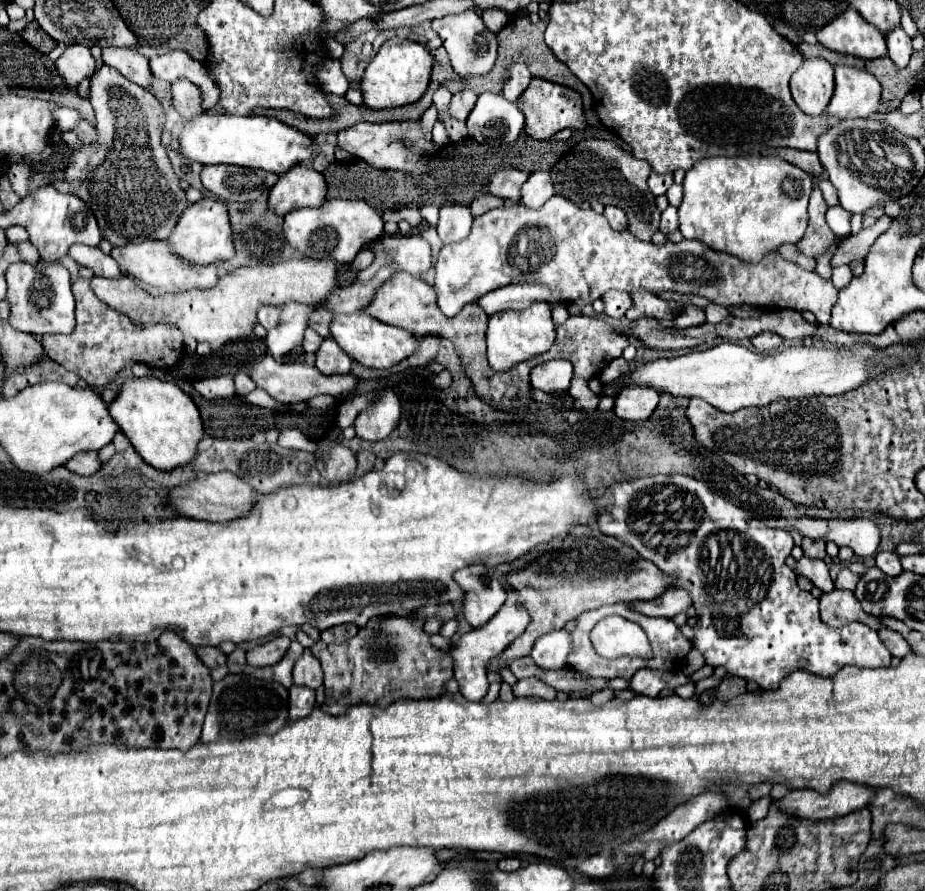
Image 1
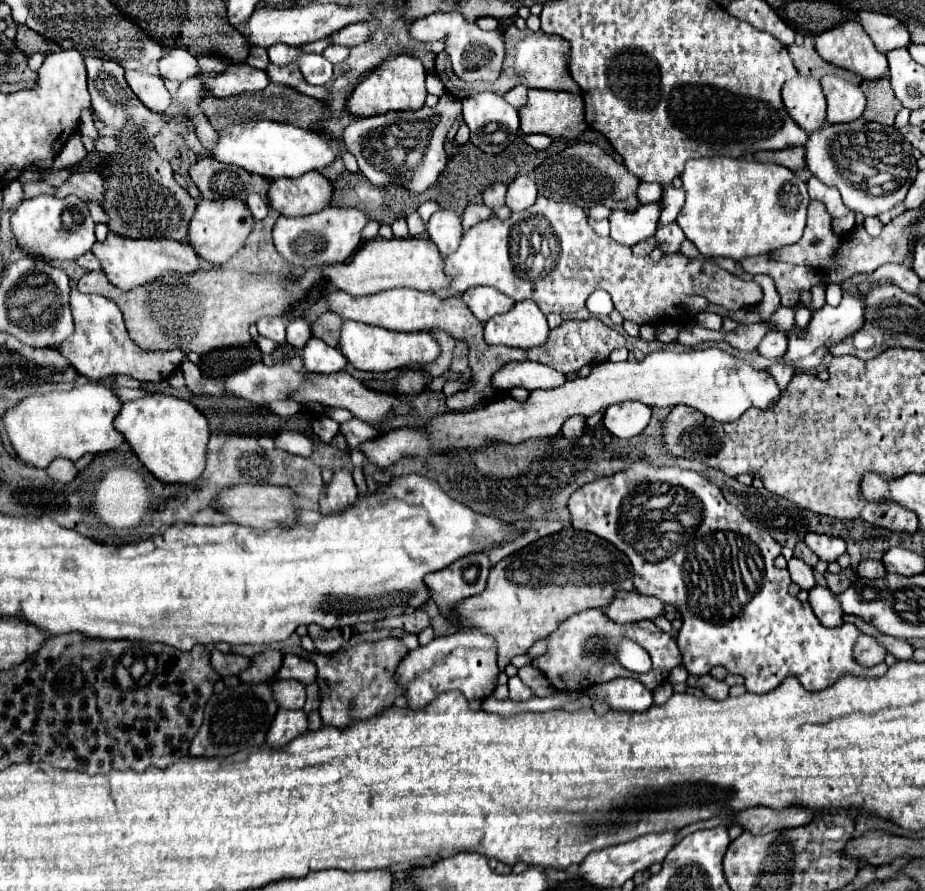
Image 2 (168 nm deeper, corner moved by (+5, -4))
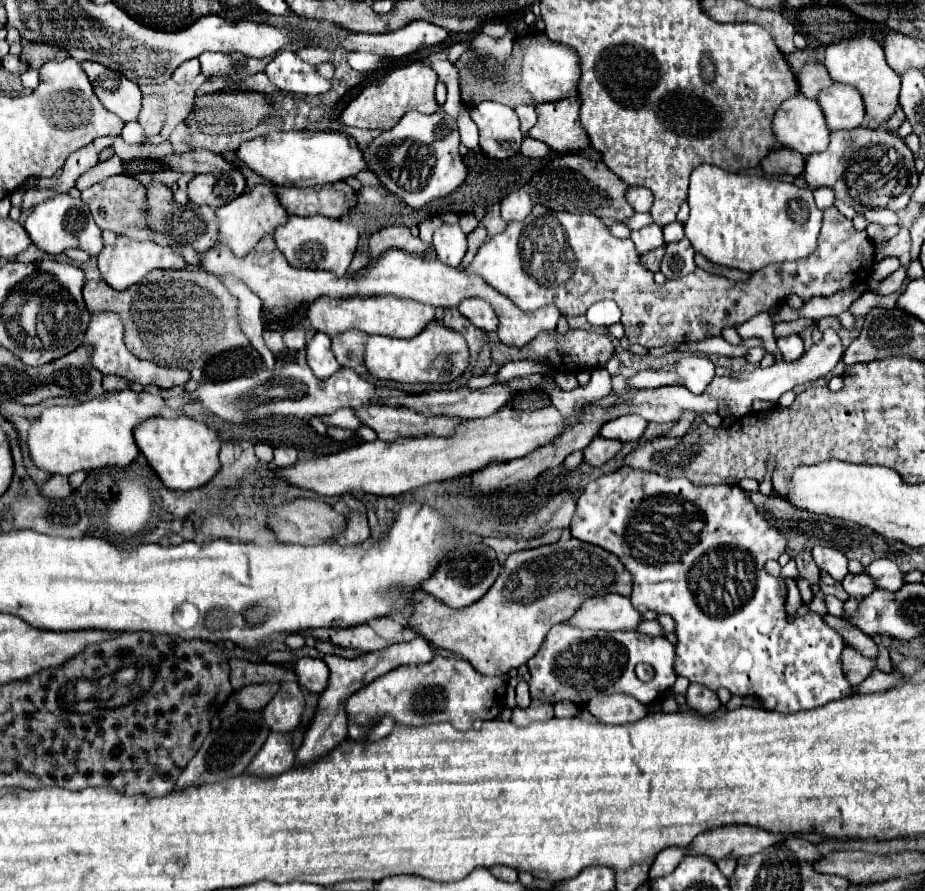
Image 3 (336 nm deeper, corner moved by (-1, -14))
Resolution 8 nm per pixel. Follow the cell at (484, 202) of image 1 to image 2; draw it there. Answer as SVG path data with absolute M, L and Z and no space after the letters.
M468 205L466 211L464 211L464 215L462 215L462 227L464 227L464 231L468 231L476 223L488 219L490 215L492 215L492 211L486 205Z

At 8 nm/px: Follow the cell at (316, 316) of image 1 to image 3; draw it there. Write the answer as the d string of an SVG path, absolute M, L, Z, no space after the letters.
M350 329L336 337L332 337L332 351L342 367L358 367L362 365L362 347L364 347L364 333Z

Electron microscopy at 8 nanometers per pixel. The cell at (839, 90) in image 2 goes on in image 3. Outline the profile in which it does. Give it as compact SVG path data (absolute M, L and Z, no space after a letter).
M832 83L830 87L822 89L818 103L826 115L830 131L856 129L862 125L866 115L862 95L844 83Z

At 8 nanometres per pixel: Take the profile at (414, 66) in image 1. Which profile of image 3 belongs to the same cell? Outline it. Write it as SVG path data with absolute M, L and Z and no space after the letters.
M410 63L404 67L398 67L390 71L380 83L374 83L366 87L350 105L342 111L340 121L348 127L362 127L362 129L392 129L398 119L410 109L420 113L434 113L438 111L436 99L434 99L434 87L436 87L436 73L426 63Z

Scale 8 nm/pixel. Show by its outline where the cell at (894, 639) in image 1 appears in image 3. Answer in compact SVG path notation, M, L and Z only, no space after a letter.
M846 647L844 649L842 663L844 663L844 673L848 675L848 679L852 681L852 685L860 685L866 677L870 677L870 673L876 667L876 663L872 659L864 657L854 647Z

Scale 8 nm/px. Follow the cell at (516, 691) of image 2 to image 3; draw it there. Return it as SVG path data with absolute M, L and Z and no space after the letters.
M526 681L518 683L518 687L516 687L516 701L518 701L518 707L522 707L522 709L526 709L530 705L532 697L528 693L528 683Z

